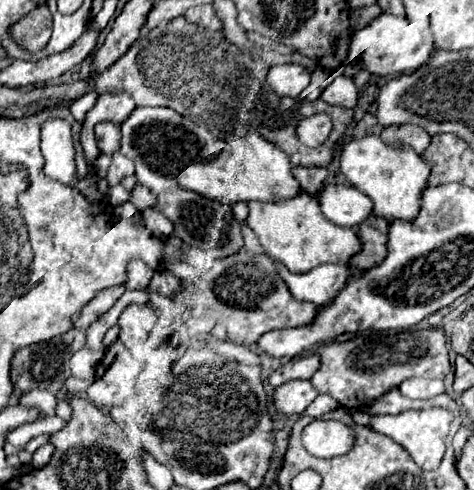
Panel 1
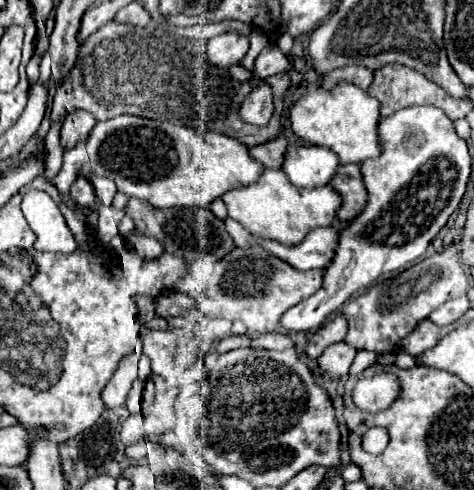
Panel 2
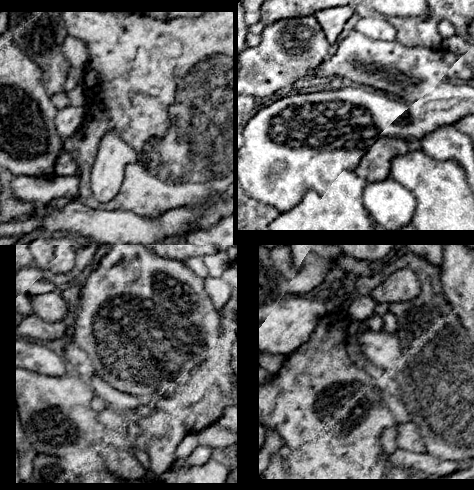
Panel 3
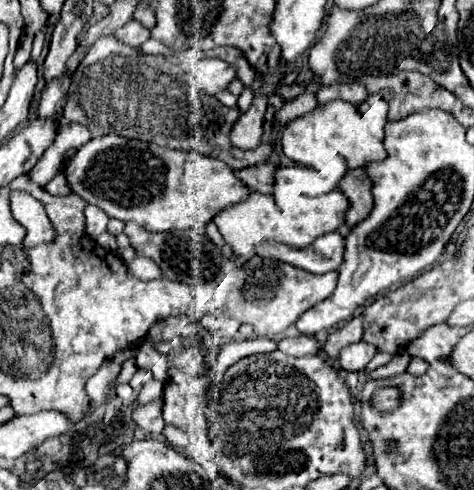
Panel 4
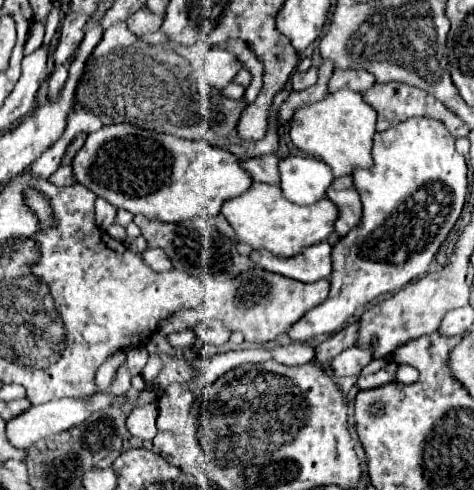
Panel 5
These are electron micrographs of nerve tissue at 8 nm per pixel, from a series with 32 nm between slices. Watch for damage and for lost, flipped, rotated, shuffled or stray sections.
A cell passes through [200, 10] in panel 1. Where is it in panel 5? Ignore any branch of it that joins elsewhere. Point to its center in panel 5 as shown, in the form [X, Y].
[142, 23]

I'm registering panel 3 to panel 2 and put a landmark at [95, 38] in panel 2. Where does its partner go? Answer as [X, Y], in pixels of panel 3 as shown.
[456, 451]

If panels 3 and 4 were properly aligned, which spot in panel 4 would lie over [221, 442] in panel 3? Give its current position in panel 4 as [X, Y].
[137, 398]

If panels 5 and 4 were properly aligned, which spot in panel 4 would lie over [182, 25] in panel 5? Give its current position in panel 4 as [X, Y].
[173, 34]

